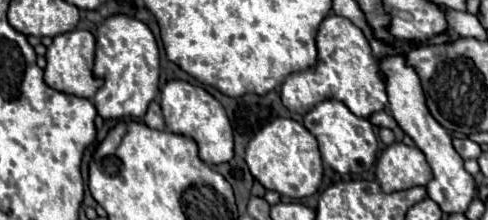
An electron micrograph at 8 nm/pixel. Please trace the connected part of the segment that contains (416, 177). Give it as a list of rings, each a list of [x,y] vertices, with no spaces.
[[[393,142],[381,152],[375,174],[385,192],[425,186],[433,178],[425,154],[417,146],[403,142]]]

